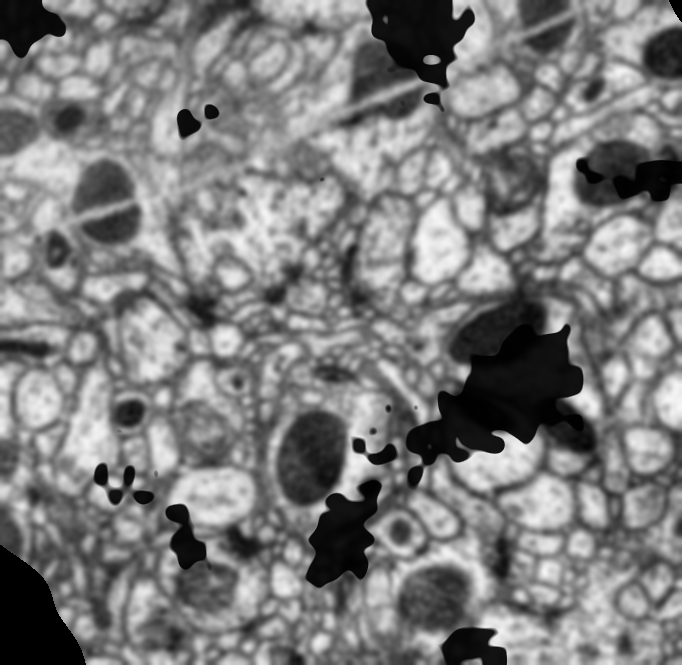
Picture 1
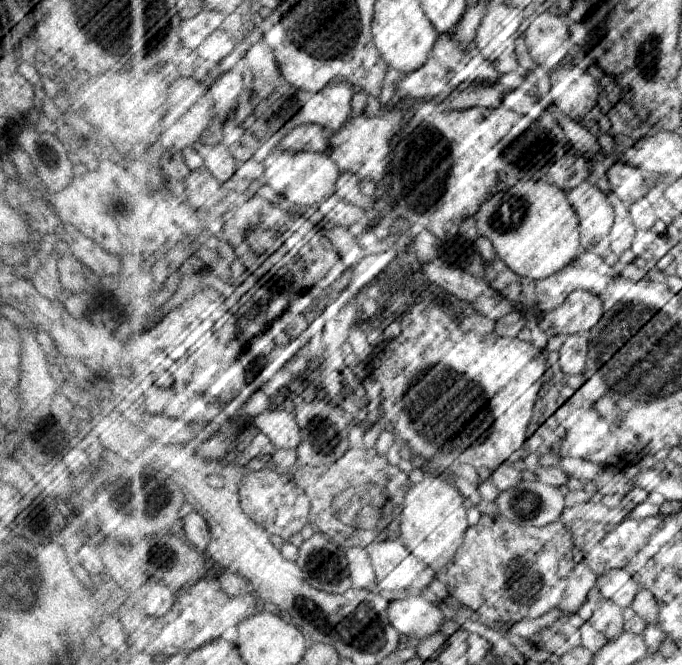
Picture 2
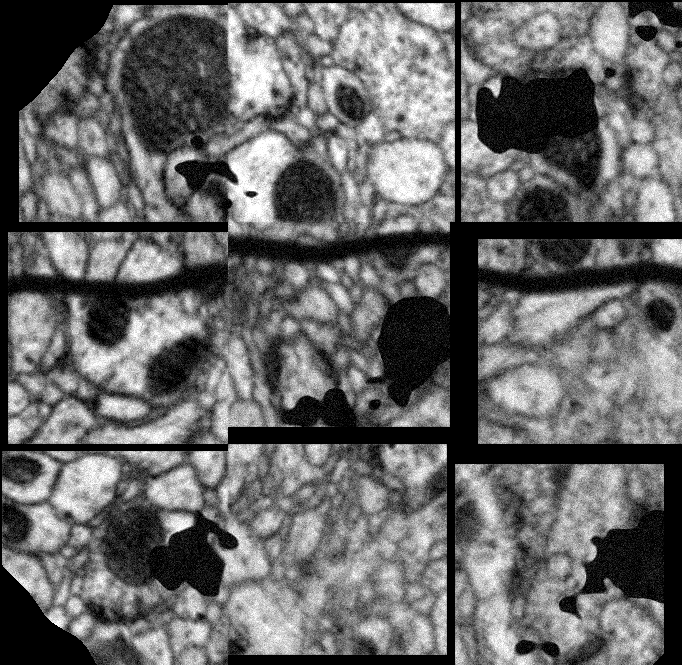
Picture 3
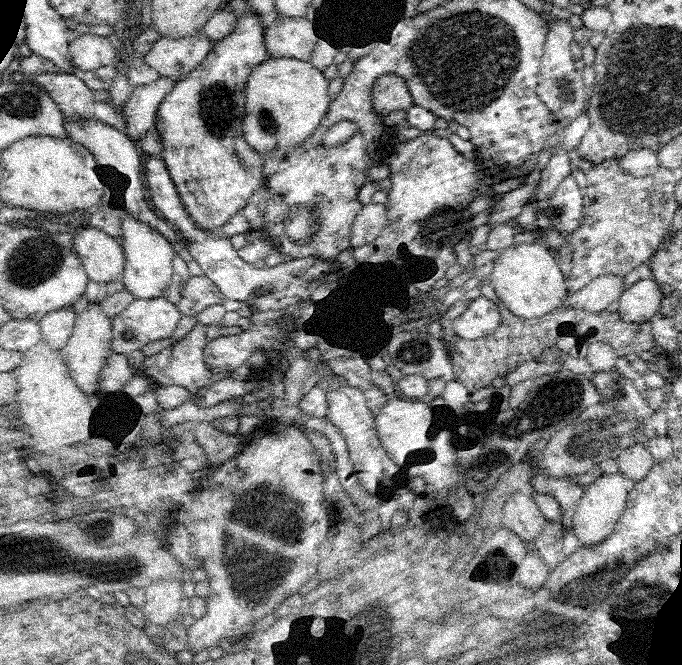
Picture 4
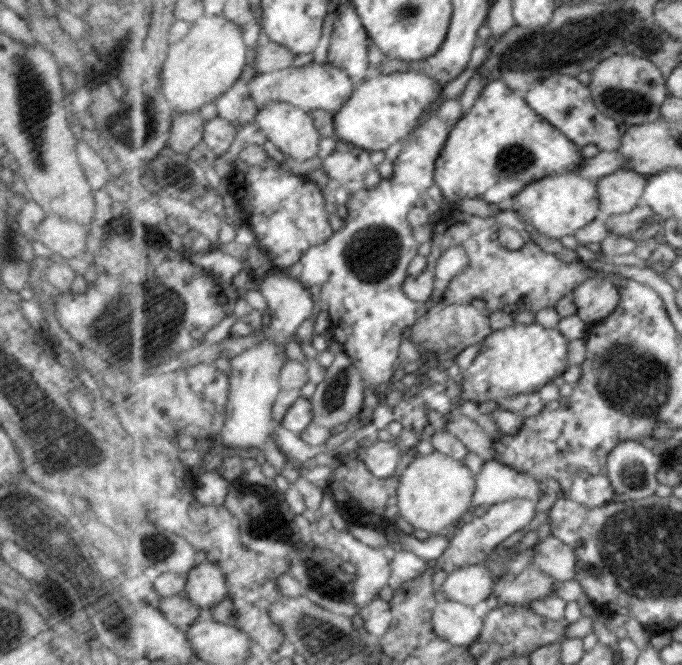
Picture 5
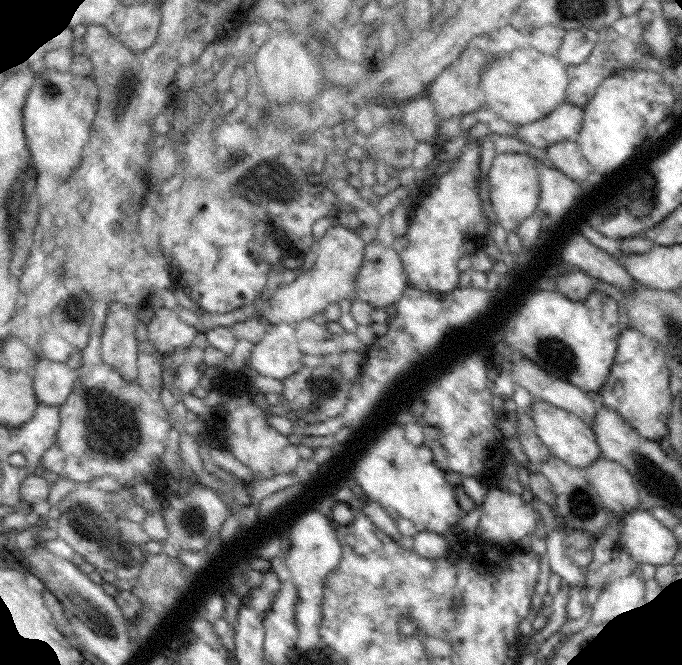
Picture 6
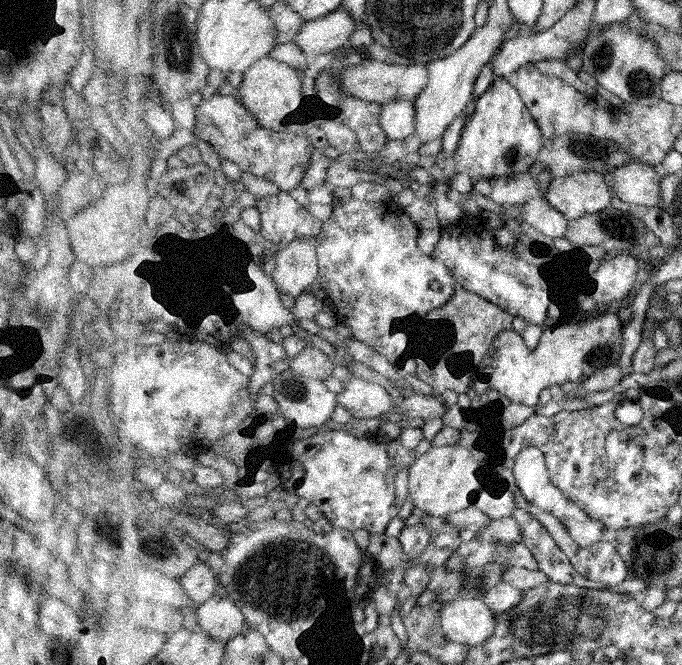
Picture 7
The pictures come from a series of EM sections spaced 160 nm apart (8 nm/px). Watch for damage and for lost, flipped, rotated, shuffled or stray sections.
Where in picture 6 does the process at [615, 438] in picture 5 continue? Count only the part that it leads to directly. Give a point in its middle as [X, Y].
[475, 602]

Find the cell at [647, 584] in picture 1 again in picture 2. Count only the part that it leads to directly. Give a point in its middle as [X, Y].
[665, 152]

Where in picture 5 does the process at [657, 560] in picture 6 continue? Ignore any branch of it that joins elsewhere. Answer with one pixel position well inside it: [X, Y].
[675, 194]

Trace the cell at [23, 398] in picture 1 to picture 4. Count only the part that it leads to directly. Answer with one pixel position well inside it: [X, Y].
[599, 511]

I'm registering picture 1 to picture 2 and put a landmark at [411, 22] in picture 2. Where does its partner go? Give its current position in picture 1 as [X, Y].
[639, 243]

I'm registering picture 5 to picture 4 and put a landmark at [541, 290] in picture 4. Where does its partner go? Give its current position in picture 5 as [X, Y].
[426, 518]

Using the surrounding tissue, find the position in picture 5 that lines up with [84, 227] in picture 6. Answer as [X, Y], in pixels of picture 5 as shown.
[96, 490]

